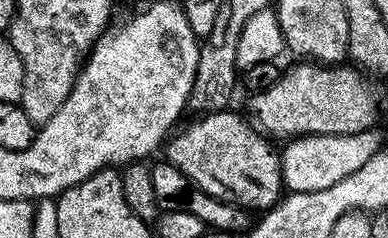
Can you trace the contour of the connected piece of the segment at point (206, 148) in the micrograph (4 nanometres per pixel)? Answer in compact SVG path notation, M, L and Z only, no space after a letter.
M233 110L198 115L194 119L197 120L194 124L187 125L181 133L178 131L164 145L164 159L174 164L192 184L211 194L211 198L219 198L223 202L236 204L238 208L246 210L254 210L253 208L268 210L283 196L281 158L278 149L273 149L274 145L252 123L245 124L246 117L242 116L236 116Z

